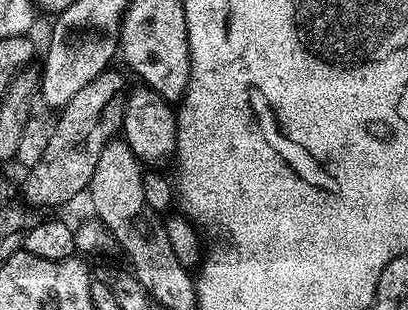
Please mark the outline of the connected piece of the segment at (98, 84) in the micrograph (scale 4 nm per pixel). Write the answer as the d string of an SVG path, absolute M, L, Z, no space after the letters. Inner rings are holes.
M115 71L102 73L88 87L76 91L72 99L63 105L54 121L52 139L40 158L40 163L25 174L26 182L20 185L20 197L27 206L35 205L38 209L50 209L53 205L62 205L73 197L87 192L92 179L92 171L100 159L100 151L107 142L113 140L121 130L124 103L128 84Z

